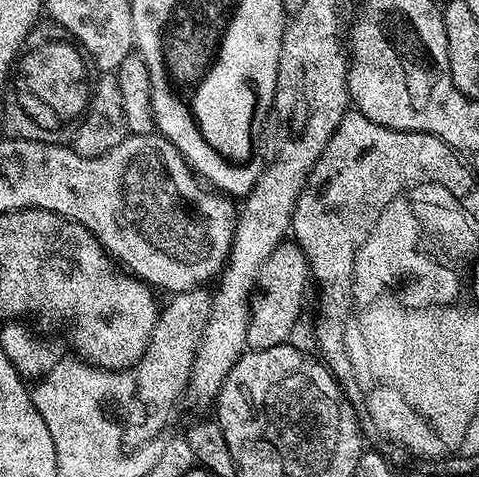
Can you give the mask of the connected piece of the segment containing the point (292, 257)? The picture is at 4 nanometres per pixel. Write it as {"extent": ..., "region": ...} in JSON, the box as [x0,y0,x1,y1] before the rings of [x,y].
{"extent":[246,242,310,350],"region":[[[294,242],[279,244],[266,258],[252,297],[250,326],[246,330],[248,347],[252,350],[270,350],[270,346],[289,343],[292,331],[300,320],[304,308],[304,291],[310,285],[310,273],[306,254]]]}

